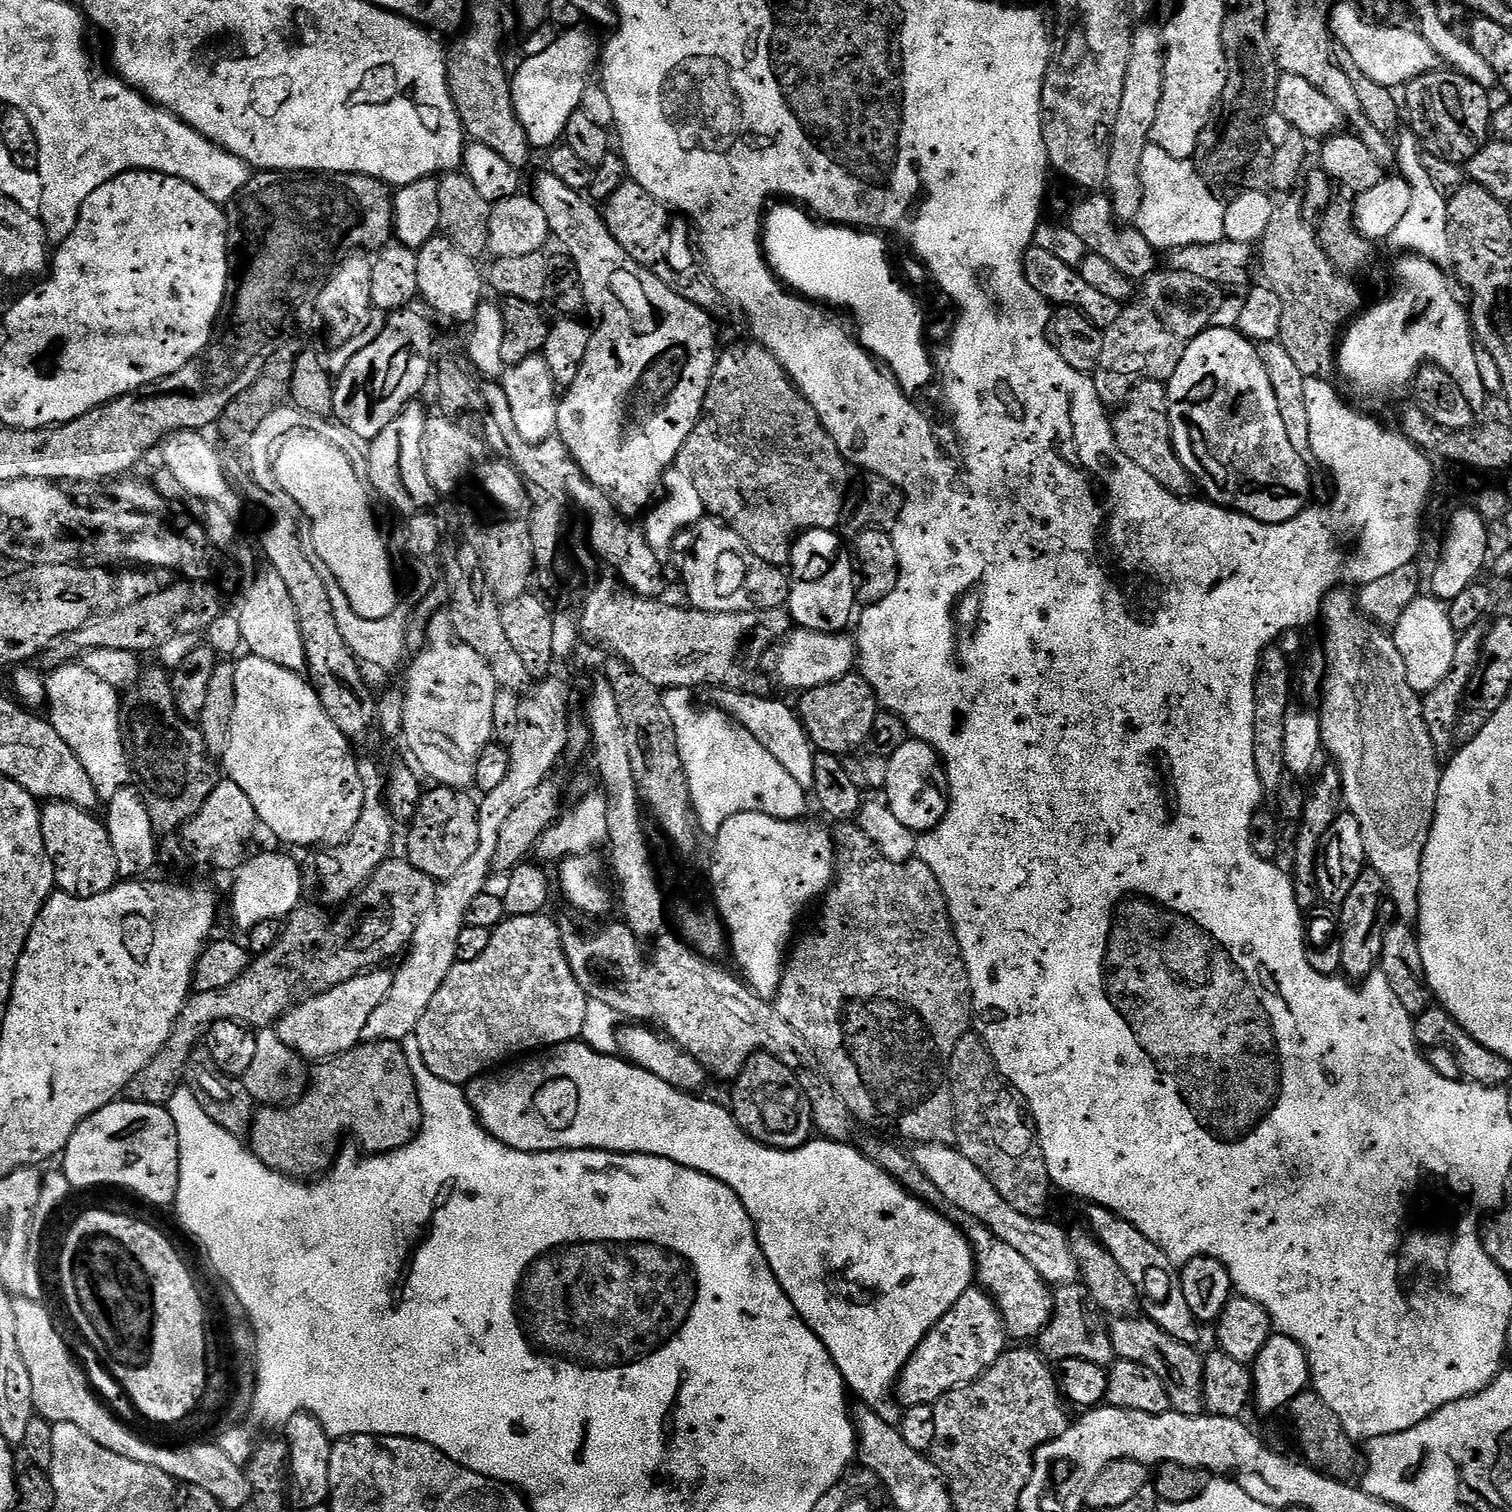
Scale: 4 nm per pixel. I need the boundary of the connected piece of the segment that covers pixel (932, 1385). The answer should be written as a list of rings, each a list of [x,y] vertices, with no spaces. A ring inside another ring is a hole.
[[[973,1286],[942,1314],[942,1318],[922,1338],[900,1371],[894,1389],[894,1399],[901,1409],[933,1405],[961,1384],[978,1379],[1006,1351],[1004,1320],[991,1296],[979,1286]]]

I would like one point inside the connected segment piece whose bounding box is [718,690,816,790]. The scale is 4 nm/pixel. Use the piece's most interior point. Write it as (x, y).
(780, 730)

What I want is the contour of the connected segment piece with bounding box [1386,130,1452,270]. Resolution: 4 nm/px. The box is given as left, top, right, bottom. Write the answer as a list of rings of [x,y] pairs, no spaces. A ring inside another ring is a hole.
[[[1401,131],[1394,147],[1396,149],[1395,167],[1400,170],[1401,179],[1410,185],[1411,196],[1410,207],[1406,210],[1404,218],[1388,235],[1387,245],[1400,251],[1400,254],[1420,256],[1439,268],[1449,269],[1452,259],[1450,258],[1450,242],[1447,241],[1448,203],[1445,195],[1436,188],[1424,164],[1425,157],[1422,155],[1420,141],[1412,131]]]

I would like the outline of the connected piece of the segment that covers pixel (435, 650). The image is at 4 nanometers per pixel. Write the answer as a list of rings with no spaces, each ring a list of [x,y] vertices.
[[[437,617],[426,647],[413,657],[406,676],[402,738],[432,782],[446,788],[467,789],[475,781],[478,758],[493,739],[494,698],[498,685],[486,662],[465,644],[453,640],[447,617]]]

